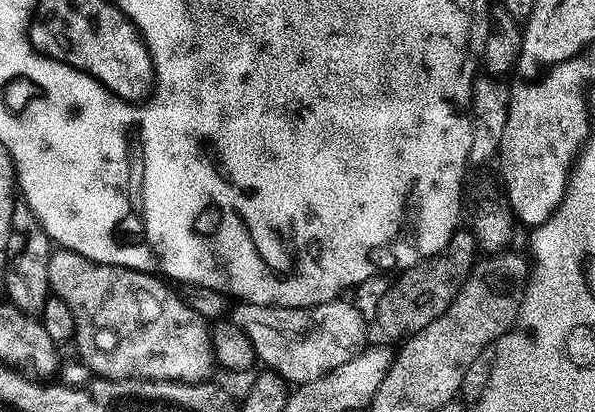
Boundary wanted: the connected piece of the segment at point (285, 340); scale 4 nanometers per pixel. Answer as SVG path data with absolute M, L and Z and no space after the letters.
M337 299L330 303L311 305L309 309L275 309L272 305L236 303L233 304L232 313L230 309L230 320L246 333L261 366L267 367L271 372L283 378L285 382L305 385L308 381L313 381L334 371L334 367L342 367L342 363L346 363L365 348L364 325L366 325L366 319L357 311L351 300L344 300L348 299Z

